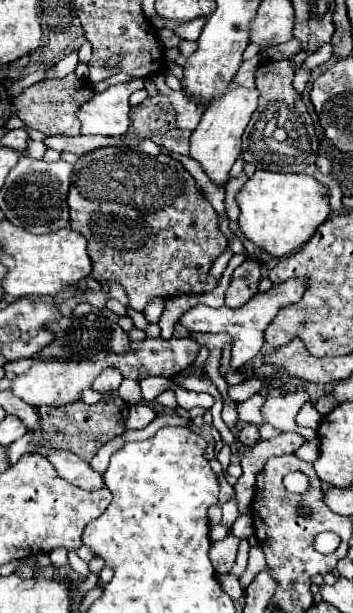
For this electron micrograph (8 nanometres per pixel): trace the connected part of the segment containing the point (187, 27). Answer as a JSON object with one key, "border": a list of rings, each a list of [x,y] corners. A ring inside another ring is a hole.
{"border":[[[195,18],[195,20],[183,22],[181,26],[177,26],[177,28],[175,28],[175,34],[177,34],[179,38],[185,38],[185,40],[197,40],[203,26],[205,26],[205,18]]]}

